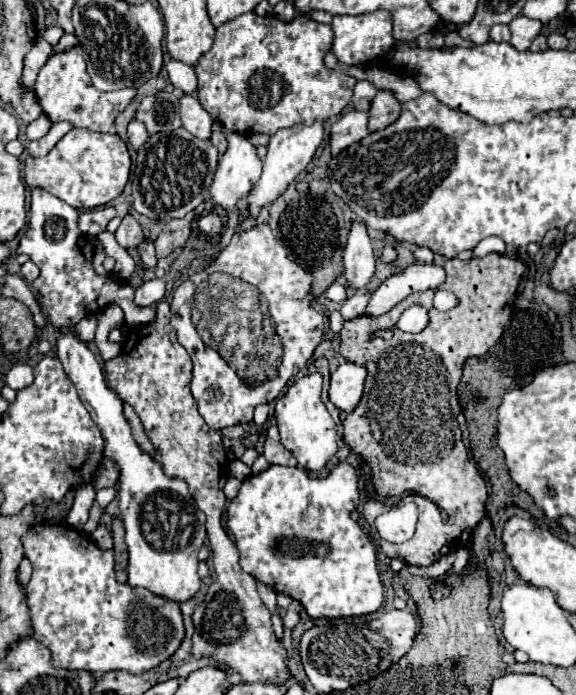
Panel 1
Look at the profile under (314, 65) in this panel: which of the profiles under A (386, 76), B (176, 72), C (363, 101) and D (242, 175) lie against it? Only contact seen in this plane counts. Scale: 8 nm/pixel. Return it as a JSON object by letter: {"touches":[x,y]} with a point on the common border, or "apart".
{"A":{"touches":[337,70]},"B":{"touches":[197,80]},"C":{"touches":[352,93]},"D":{"touches":[237,132]}}

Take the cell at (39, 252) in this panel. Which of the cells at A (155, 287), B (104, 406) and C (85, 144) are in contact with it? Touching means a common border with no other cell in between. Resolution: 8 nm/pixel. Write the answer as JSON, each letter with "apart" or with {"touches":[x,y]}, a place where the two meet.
{"A":{"touches":[139,304]},"B":{"touches":[64,330]},"C":{"touches":[56,196]}}

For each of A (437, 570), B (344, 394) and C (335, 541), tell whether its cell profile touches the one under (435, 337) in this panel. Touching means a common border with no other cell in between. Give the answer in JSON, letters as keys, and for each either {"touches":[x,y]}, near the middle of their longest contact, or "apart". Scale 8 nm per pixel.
{"A":{"touches":[432,563]},"B":{"touches":[364,383]},"C":{"touches":[377,547]}}

